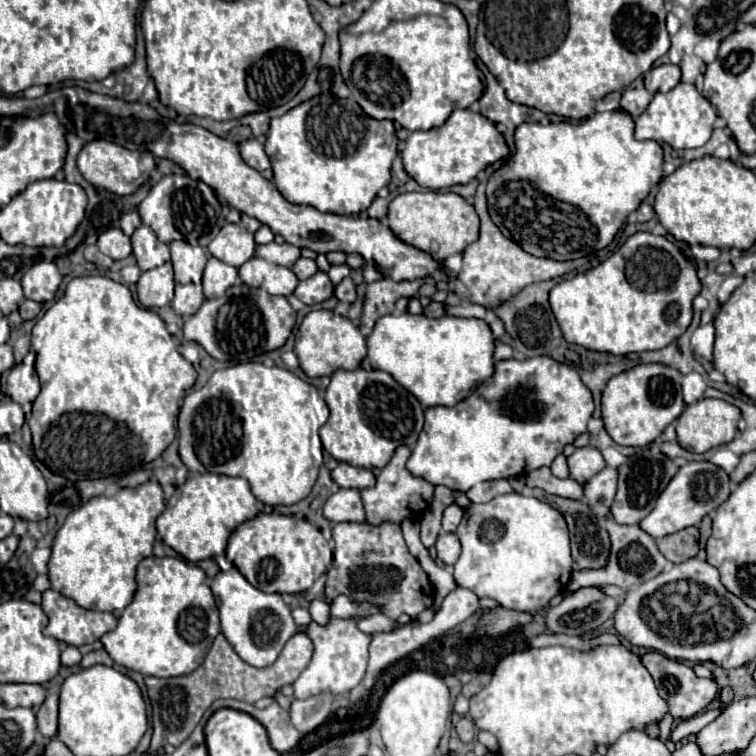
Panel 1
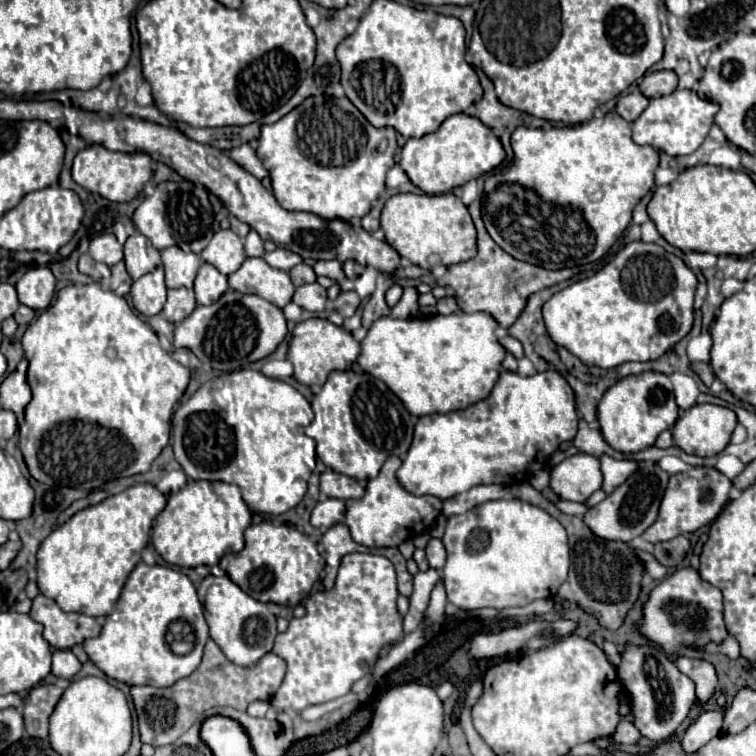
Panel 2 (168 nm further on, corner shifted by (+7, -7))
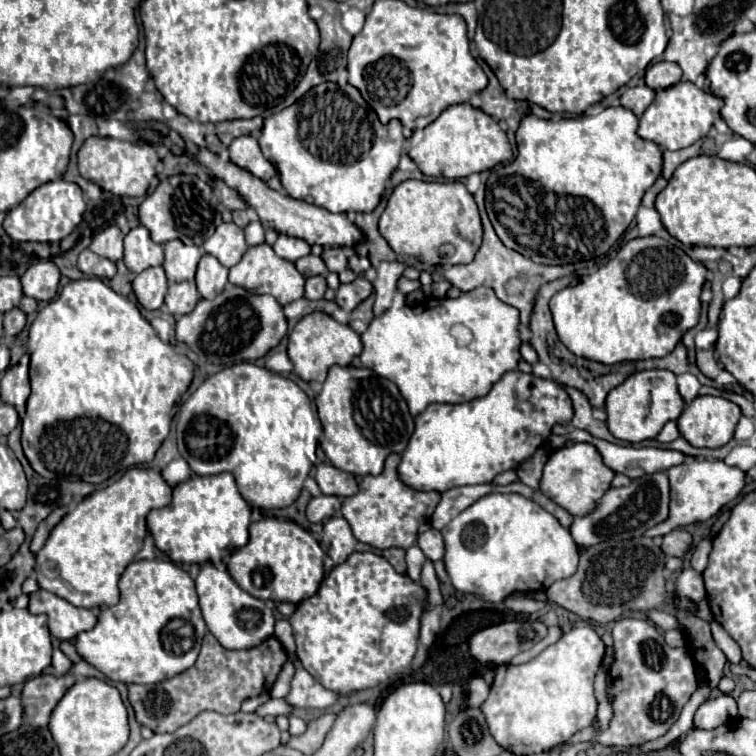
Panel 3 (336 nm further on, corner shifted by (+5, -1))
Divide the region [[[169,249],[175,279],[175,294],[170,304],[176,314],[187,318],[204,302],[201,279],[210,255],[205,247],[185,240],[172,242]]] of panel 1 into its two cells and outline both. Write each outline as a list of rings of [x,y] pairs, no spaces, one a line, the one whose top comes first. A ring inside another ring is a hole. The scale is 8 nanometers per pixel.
[[[185,240],[172,242],[169,244],[169,249],[175,283],[201,283],[204,267],[210,257],[207,249],[200,245],[192,245]]]
[[[175,283],[175,294],[170,304],[176,314],[187,318],[200,309],[204,299],[203,285],[201,283]]]

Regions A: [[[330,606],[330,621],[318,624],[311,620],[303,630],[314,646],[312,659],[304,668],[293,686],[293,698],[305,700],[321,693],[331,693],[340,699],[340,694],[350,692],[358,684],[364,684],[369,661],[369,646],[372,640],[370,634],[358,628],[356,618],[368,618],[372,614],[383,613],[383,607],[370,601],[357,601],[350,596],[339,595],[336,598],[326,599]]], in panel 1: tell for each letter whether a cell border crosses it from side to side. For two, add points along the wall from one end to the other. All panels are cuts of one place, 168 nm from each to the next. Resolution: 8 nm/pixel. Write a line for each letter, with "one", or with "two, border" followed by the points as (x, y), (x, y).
A: one

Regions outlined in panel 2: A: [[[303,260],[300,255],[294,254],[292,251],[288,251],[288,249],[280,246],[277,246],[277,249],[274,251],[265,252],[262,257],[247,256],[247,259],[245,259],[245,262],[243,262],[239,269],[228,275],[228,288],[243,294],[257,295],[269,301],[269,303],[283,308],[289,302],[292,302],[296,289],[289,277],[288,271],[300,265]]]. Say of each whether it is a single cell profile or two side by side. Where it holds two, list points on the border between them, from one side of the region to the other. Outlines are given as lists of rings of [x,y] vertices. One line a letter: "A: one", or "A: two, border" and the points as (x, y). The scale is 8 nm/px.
A: two, border (261, 257), (271, 266), (287, 272)

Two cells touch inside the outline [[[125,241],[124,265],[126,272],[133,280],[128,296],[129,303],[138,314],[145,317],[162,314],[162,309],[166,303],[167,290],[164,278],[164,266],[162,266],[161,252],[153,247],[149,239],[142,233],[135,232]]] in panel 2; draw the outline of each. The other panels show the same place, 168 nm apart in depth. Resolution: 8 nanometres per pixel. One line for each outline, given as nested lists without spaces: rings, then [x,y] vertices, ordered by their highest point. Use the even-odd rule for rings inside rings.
[[[135,232],[125,241],[124,265],[133,281],[162,266],[161,252],[142,233]]]
[[[159,266],[133,281],[130,290],[129,303],[138,314],[145,317],[162,314],[168,290],[165,284],[164,266]]]

